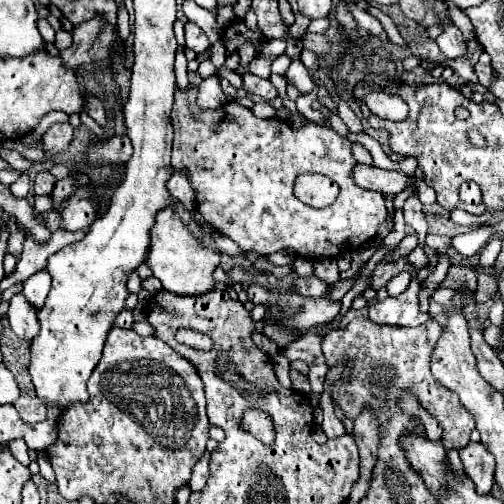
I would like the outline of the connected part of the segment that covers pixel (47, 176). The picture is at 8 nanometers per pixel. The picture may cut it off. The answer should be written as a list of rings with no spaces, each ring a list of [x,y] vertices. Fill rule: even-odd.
[[[38,172],[34,178],[34,194],[50,194],[56,178],[50,172]]]

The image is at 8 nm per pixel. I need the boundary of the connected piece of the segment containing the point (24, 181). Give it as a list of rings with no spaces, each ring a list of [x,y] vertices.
[[[22,173],[20,178],[10,185],[11,192],[19,198],[25,198],[30,190],[30,179],[27,173]]]

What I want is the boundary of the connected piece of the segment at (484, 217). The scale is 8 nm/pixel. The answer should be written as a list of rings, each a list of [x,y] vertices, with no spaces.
[[[455,208],[450,212],[450,218],[459,225],[475,225],[488,221],[494,215],[493,211],[487,211],[479,216],[470,214],[465,210]]]

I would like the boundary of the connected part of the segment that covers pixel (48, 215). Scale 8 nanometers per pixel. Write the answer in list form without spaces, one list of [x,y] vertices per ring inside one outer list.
[[[53,210],[44,212],[43,215],[40,213],[40,220],[44,222],[44,225],[51,231],[54,232],[60,228],[61,217],[57,212]]]

